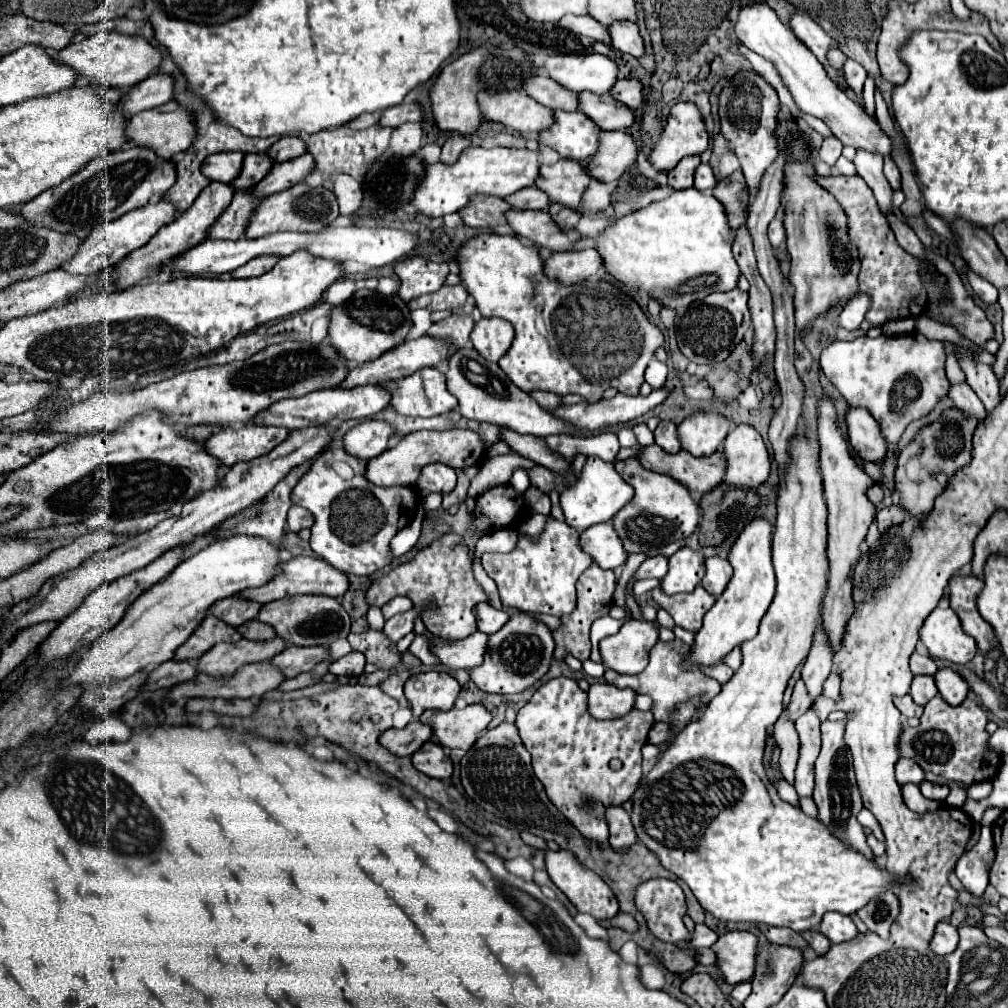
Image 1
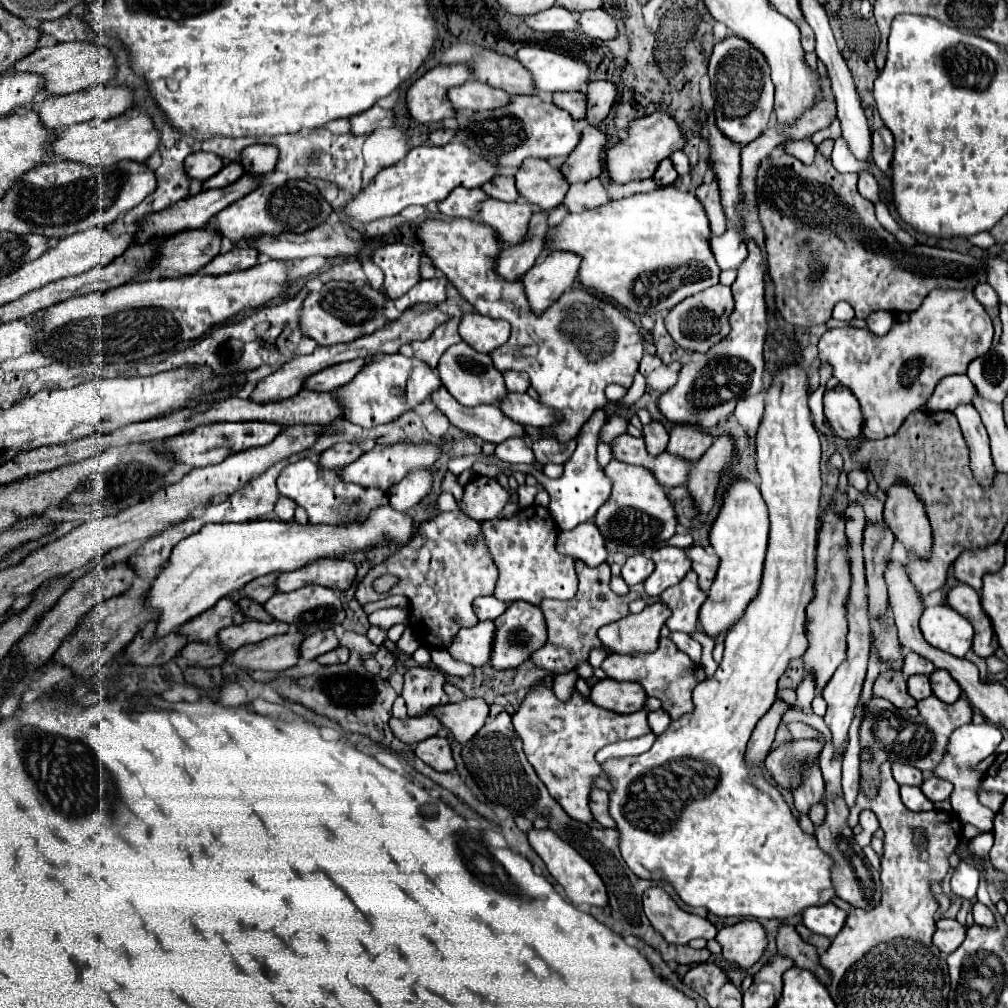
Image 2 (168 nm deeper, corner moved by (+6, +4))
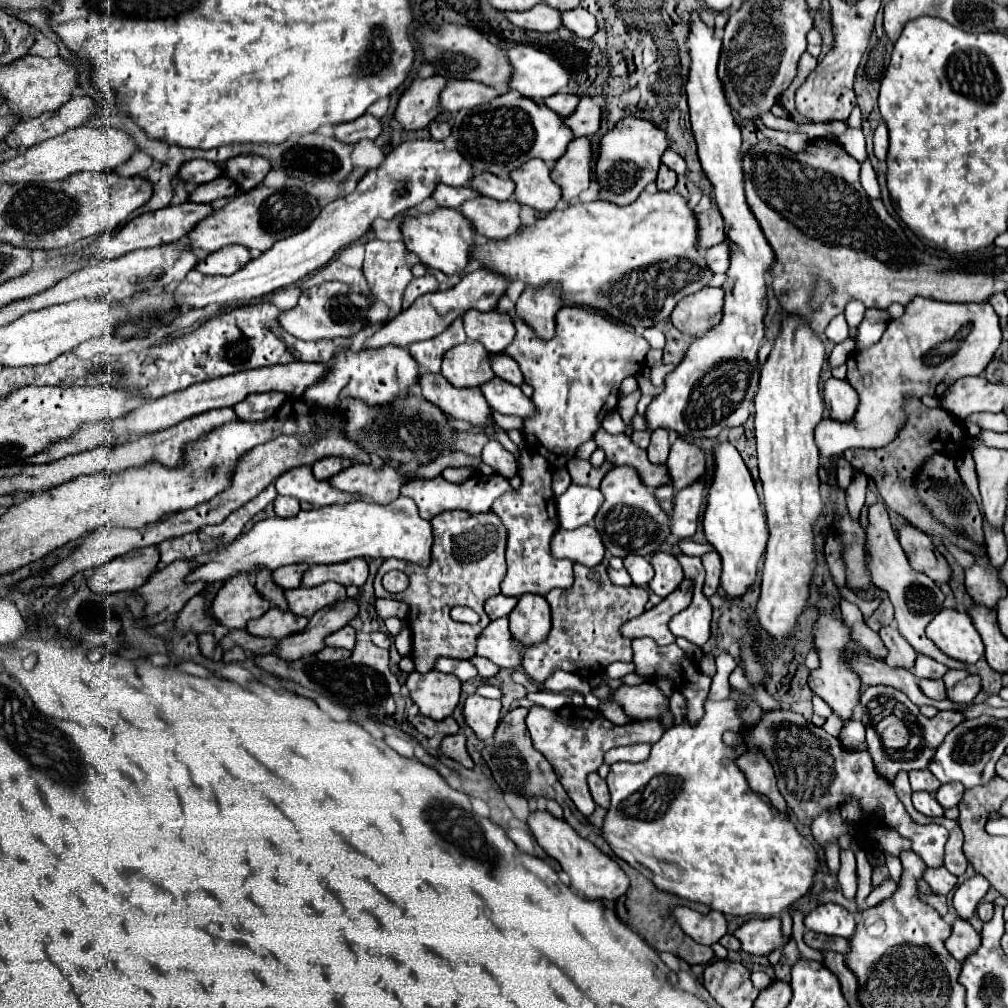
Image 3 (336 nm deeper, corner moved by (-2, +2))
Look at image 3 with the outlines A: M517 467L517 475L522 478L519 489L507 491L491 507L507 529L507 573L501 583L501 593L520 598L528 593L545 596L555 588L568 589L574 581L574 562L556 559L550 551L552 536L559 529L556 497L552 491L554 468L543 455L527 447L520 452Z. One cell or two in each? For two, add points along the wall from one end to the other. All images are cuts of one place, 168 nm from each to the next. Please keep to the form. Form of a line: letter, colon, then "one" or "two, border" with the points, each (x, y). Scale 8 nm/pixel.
A: one

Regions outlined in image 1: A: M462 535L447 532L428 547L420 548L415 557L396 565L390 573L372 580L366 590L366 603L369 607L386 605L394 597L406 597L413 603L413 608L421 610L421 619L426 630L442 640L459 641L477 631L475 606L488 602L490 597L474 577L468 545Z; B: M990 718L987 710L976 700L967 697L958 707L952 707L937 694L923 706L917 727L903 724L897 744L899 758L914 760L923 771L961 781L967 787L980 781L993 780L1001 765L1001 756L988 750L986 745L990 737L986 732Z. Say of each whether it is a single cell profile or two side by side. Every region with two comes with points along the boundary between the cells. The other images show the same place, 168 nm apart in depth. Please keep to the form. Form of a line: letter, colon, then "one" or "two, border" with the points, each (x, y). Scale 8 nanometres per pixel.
A: one
B: one

